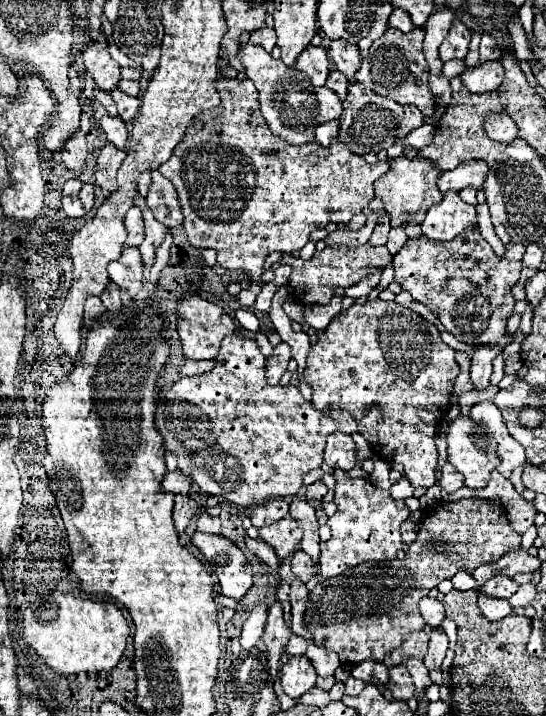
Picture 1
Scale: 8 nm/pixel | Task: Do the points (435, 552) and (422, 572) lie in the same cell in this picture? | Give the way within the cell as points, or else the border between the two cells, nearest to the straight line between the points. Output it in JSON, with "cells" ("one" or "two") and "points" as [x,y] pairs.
{"cells":"one","points":[[427,561]]}

